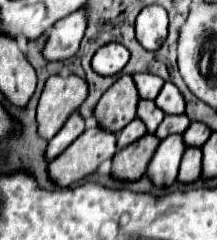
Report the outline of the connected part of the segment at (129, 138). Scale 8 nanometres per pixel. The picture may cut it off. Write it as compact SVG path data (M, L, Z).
M133 119L133 121L117 135L117 149L123 149L123 147L135 143L135 141L141 139L145 133L147 133L147 131L145 131L145 125L141 125L139 119Z

